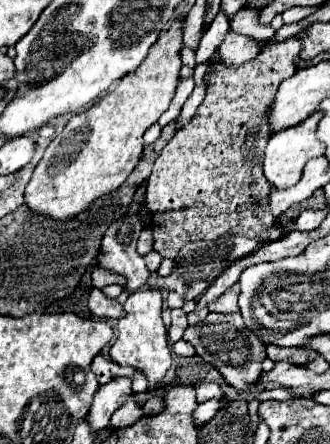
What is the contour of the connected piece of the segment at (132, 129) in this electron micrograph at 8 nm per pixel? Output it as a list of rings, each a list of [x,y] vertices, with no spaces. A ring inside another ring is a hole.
[[[174,22],[136,70],[118,80],[94,106],[70,118],[66,128],[46,148],[26,186],[24,200],[32,212],[54,220],[70,220],[86,212],[100,196],[114,192],[130,176],[142,158],[144,132],[158,122],[174,98],[182,66],[180,48],[182,22]]]

